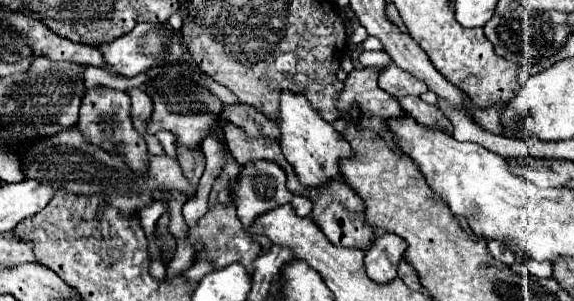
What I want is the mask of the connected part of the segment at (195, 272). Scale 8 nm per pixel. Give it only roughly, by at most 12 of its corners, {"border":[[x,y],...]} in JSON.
{"border":[[204,258],[188,268],[184,274],[190,280],[200,280],[204,274],[214,272],[212,262]]}

